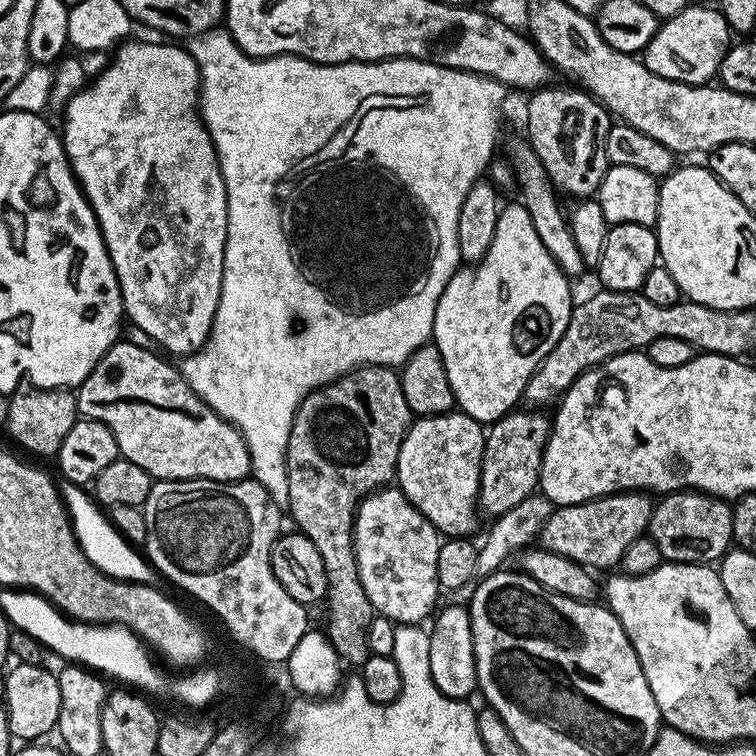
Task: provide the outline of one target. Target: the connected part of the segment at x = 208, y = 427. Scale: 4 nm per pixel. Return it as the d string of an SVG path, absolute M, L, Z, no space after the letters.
M112 344L75 389L77 413L85 420L105 424L114 434L120 456L134 462L134 466L142 466L156 480L217 480L229 484L245 479L252 471L252 459L240 431L205 404L179 371L163 360L163 355L155 356L148 350L143 344Z

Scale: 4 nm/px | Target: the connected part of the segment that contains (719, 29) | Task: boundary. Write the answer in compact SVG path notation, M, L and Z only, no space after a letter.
M689 3L681 12L661 23L654 38L650 38L644 47L642 59L650 71L662 78L683 84L707 85L717 79L722 58L726 58L733 40L734 33L719 7Z

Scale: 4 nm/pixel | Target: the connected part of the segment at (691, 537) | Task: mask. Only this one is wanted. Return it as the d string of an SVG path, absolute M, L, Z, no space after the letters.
M669 492L655 501L647 535L662 550L669 564L715 565L733 547L732 504L704 492Z

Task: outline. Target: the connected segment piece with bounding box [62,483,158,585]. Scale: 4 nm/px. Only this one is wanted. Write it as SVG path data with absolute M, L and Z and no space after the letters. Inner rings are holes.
M65 483L62 488L62 499L68 515L72 522L72 530L76 533L76 541L79 542L81 550L90 558L95 568L100 568L107 576L115 576L118 580L131 580L134 584L155 585L158 573L151 563L143 555L140 556L135 547L129 544L115 528L111 520L98 507L95 499L88 496L79 484ZM100 511L100 512L99 512Z

